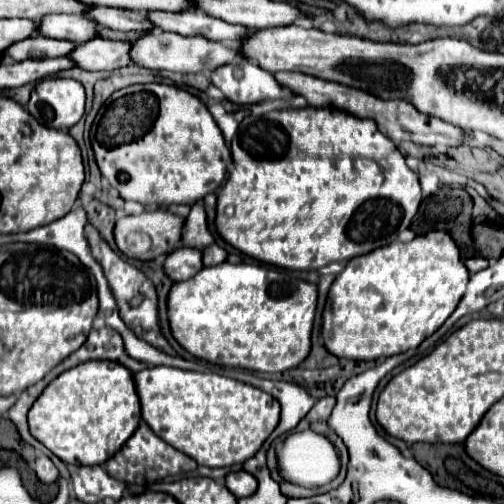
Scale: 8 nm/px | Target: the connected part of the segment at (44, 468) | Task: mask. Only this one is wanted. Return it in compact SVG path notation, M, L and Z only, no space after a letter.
M48 457L36 459L36 473L38 473L38 479L44 483L54 483L58 479L58 469L54 467L54 463Z

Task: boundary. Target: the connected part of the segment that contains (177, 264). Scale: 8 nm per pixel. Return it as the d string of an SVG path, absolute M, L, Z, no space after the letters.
M176 247L176 251L164 259L164 273L172 281L186 281L194 277L202 267L202 253L190 247Z

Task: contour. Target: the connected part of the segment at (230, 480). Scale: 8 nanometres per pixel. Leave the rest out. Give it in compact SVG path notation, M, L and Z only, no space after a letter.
M240 469L240 471L232 471L232 473L226 475L226 487L236 497L248 497L248 495L252 495L252 491L256 491L258 483L256 483L256 479L250 473Z

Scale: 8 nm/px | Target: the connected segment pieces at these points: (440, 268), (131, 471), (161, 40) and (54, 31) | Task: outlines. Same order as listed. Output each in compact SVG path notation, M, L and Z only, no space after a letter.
M428 231L424 235L414 237L408 243L396 241L396 243L390 243L388 247L380 247L376 251L370 251L368 255L360 255L356 259L350 259L346 263L344 271L330 285L328 299L326 299L326 305L324 305L324 311L322 311L322 339L324 339L326 351L332 353L332 355L336 355L336 357L340 357L340 359L344 357L344 359L354 359L354 361L372 361L372 359L378 359L378 357L392 357L392 355L398 355L398 353L404 353L408 349L418 347L426 337L430 337L452 315L452 311L456 309L458 301L462 299L462 295L466 291L468 277L470 275L468 275L468 269L464 267L464 263L460 259L460 251L458 251L456 243L452 241L452 237L446 231Z
M144 421L138 425L134 435L124 445L122 445L122 449L114 457L110 457L104 463L104 469L112 477L116 477L120 481L126 481L126 483L142 483L142 477L144 477L144 483L160 481L162 477L178 475L178 473L188 473L188 471L194 471L198 467L198 463L192 457L180 453L178 449L174 449L172 445L162 441L158 435L154 435L152 429Z
M156 29L150 33L142 33L138 39L132 41L130 59L134 65L142 65L154 71L166 69L166 71L176 71L176 73L210 73L218 69L220 65L240 59L240 53L236 47L230 47L218 41L210 41L204 37L184 37L178 33Z
M46 15L38 23L38 35L84 43L96 37L96 23L84 15Z

